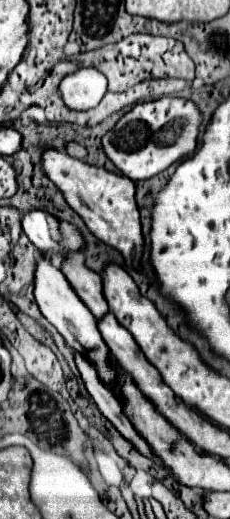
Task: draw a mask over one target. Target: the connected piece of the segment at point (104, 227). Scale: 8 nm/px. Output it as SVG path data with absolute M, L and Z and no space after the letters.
M54 149L42 155L42 169L52 179L52 183L64 193L68 205L84 219L92 235L96 235L106 245L116 247L124 255L128 267L140 269L144 255L144 235L142 235L140 211L134 201L134 183L124 175L92 167L84 161L72 159L70 155Z

